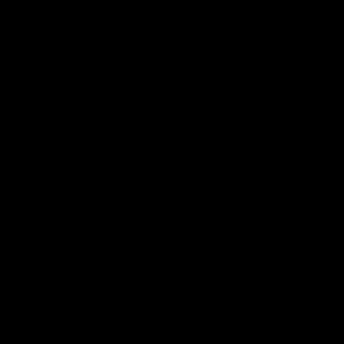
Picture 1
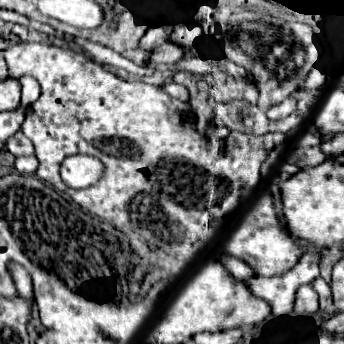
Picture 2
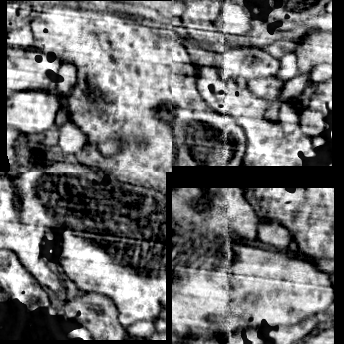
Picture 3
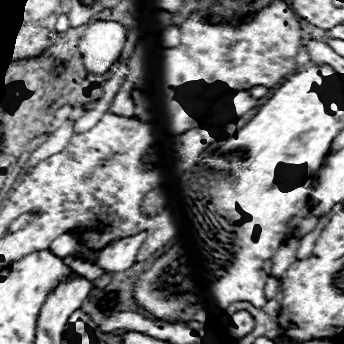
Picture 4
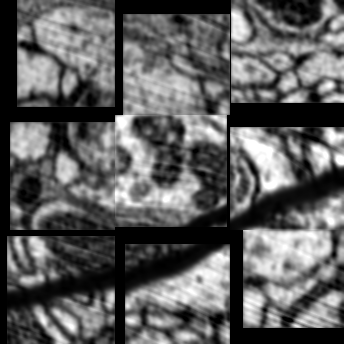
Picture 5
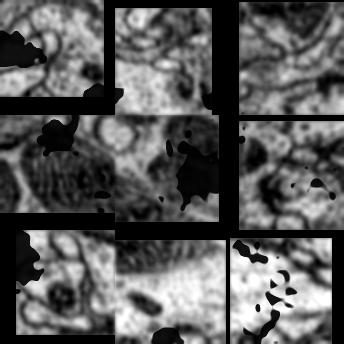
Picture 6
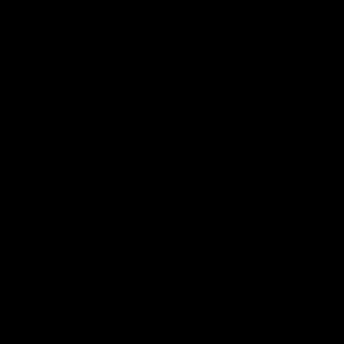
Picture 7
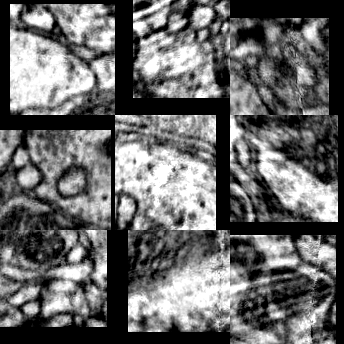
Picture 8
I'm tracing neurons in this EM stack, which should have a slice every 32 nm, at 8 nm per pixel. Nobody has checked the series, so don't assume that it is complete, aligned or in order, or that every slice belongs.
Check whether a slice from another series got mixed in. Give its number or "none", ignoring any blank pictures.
none

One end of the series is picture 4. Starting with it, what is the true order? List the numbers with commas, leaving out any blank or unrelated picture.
4, 5, 3, 8, 2, 6

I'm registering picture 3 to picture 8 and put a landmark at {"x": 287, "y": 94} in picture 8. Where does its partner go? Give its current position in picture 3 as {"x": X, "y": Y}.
{"x": 211, "y": 41}

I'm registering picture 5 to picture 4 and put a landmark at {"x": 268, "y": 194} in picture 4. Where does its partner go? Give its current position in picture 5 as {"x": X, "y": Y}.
{"x": 210, "y": 281}

